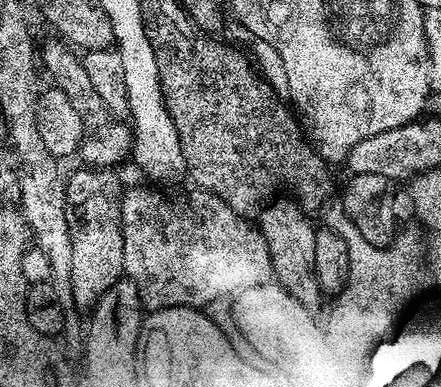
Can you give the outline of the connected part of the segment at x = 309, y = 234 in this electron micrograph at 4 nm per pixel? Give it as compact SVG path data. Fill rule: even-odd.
M287 199L276 200L273 204L265 203L259 213L261 216L260 220L258 219L258 227L264 233L268 243L275 279L290 294L294 294L294 298L298 298L298 302L316 310L319 309L320 296L322 297L322 289L316 278L316 263L314 262L316 228L308 221L311 219L295 199Z

